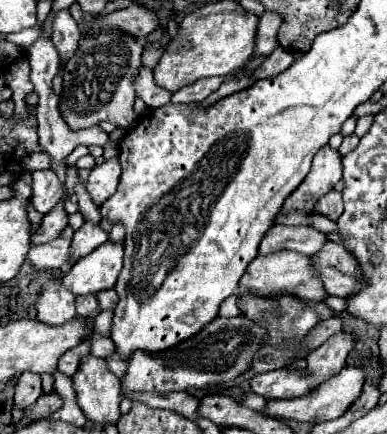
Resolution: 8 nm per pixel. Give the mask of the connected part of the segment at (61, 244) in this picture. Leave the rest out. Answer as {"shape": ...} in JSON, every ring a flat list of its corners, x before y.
{"shape":[[58,237,56,241,50,241,48,245,38,245,38,247,32,247,28,251,28,261,40,271,40,269,48,269,48,267,54,267,54,269,60,269,68,257,72,255,72,239,64,239,64,237]]}

